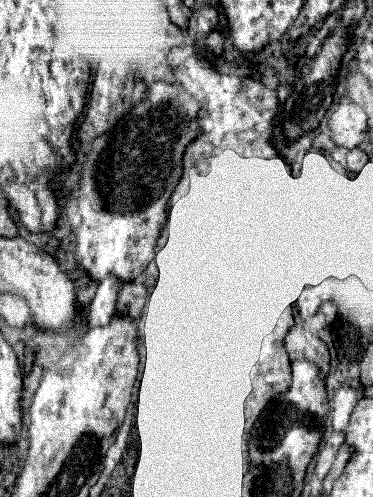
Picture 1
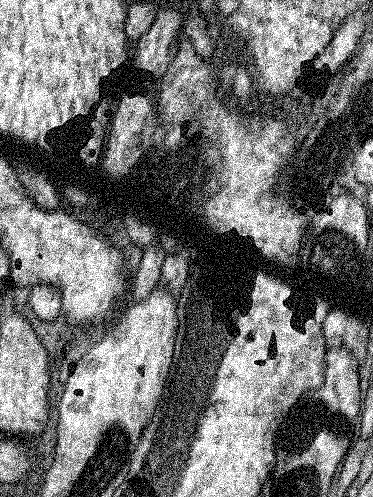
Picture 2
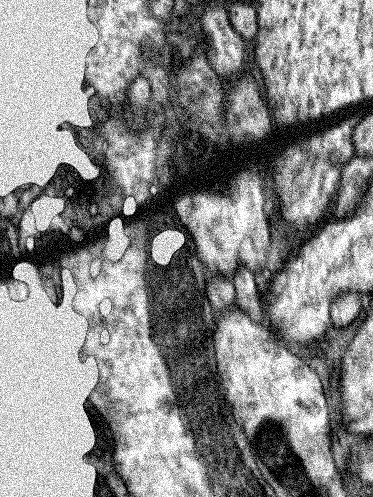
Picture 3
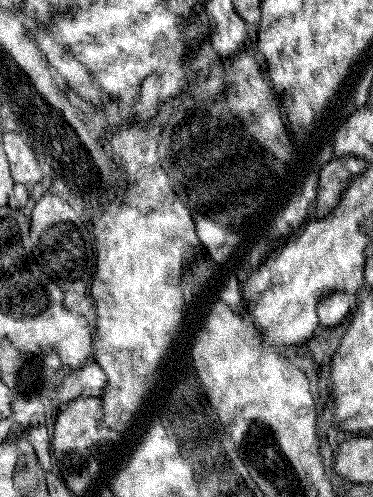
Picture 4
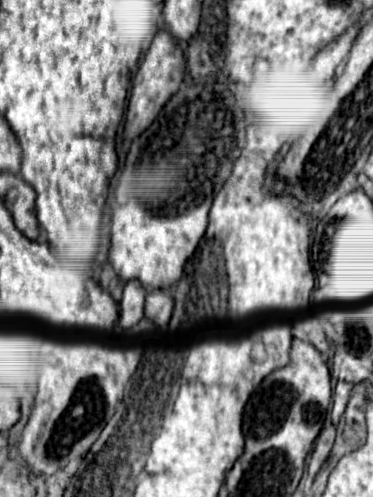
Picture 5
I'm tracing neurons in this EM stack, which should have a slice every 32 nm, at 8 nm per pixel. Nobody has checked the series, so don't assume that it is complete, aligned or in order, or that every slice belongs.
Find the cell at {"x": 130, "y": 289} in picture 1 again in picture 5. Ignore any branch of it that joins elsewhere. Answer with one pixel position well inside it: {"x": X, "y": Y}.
{"x": 158, "y": 306}

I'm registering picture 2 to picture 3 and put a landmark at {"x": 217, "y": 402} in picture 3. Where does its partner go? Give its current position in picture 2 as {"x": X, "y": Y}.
{"x": 169, "y": 402}

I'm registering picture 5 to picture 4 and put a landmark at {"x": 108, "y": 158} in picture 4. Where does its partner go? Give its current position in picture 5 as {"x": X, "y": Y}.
{"x": 295, "y": 147}

